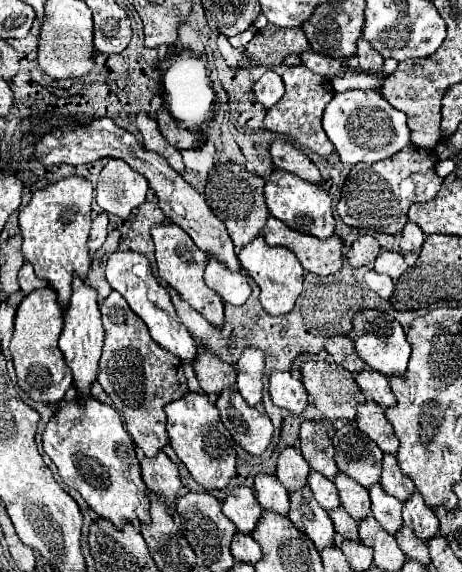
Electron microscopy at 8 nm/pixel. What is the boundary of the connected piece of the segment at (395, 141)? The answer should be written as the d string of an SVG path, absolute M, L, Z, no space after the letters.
M347 90L335 94L333 100L325 106L323 128L337 148L343 164L375 164L379 160L395 156L411 144L407 116L395 110L377 90Z

